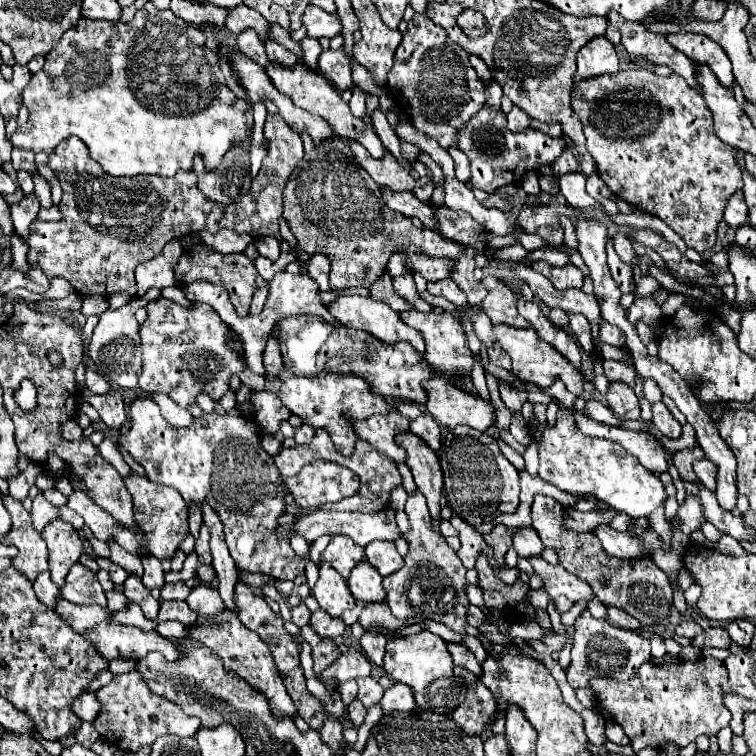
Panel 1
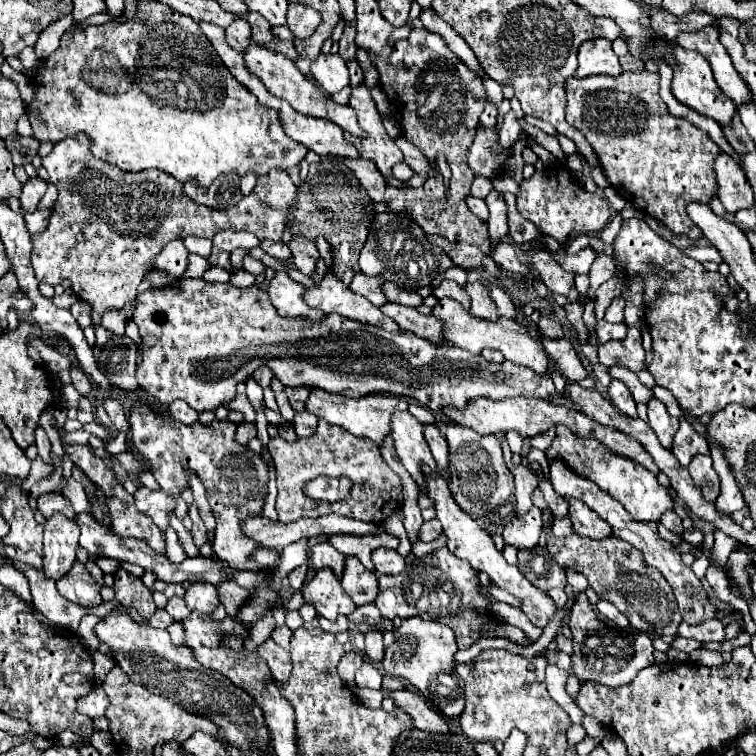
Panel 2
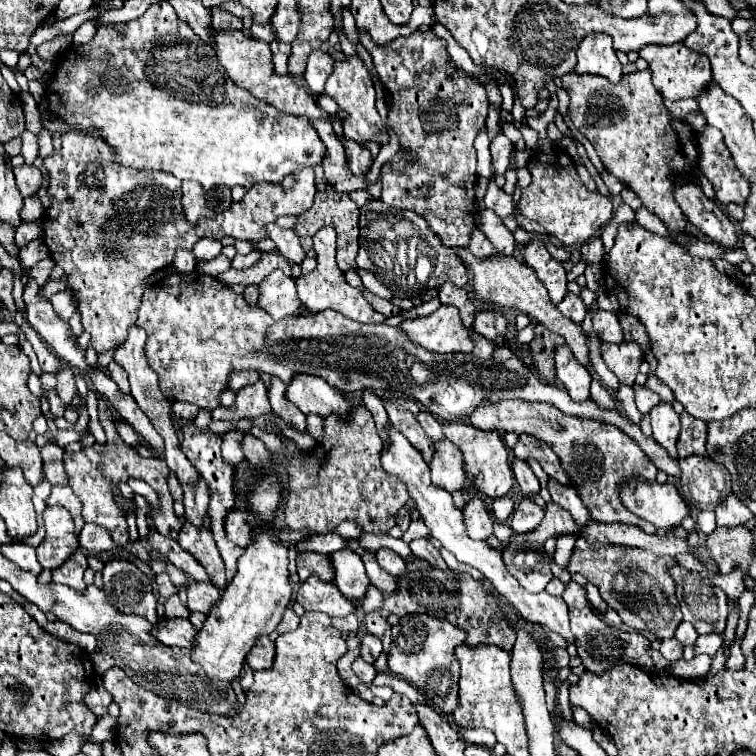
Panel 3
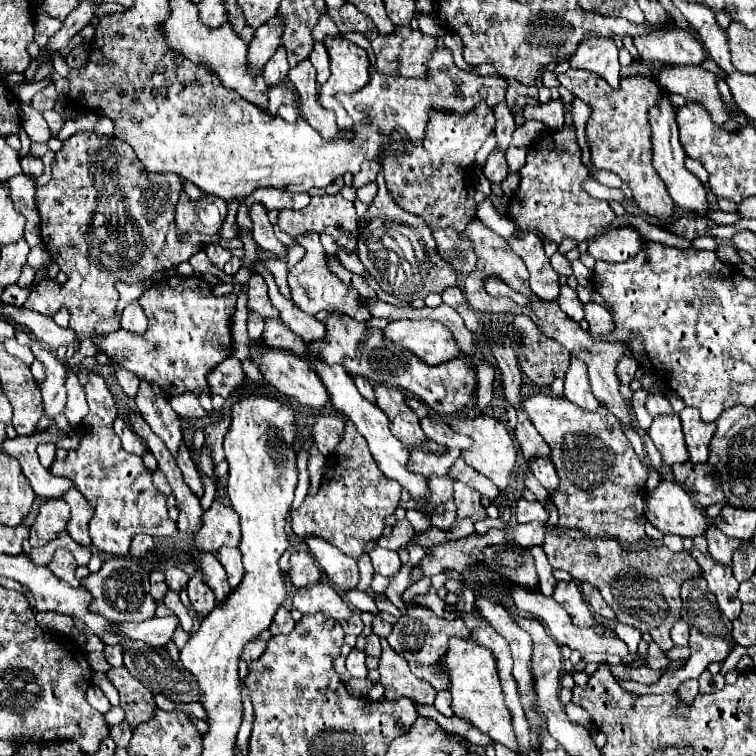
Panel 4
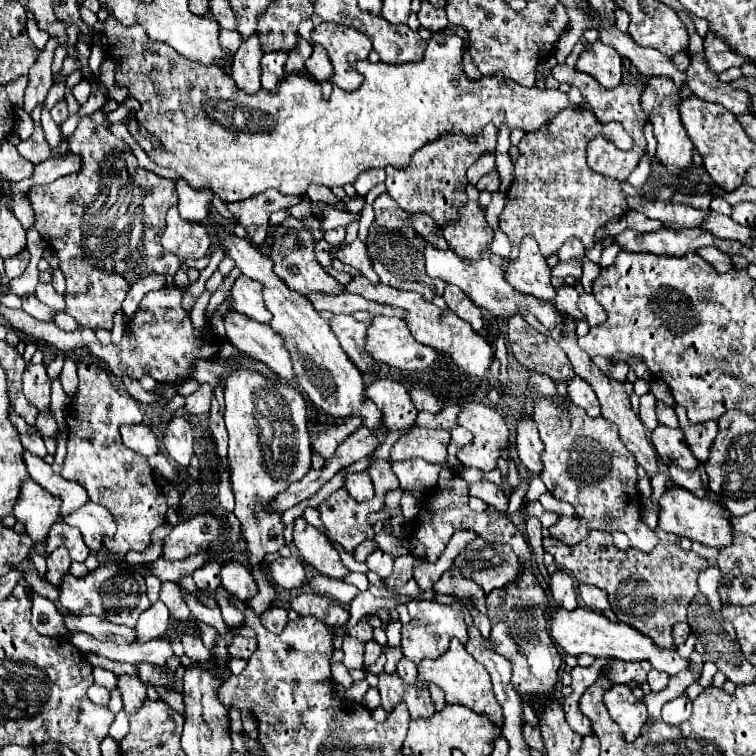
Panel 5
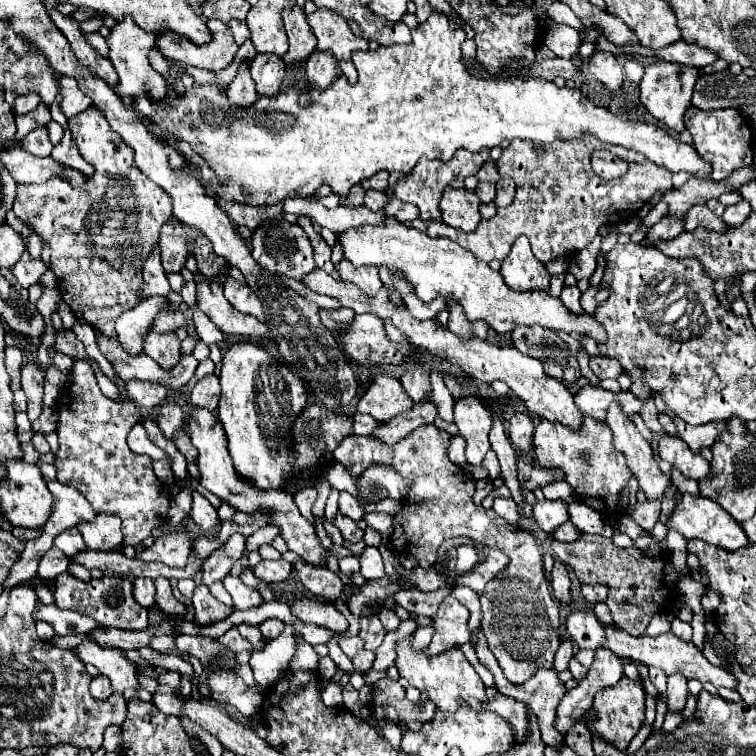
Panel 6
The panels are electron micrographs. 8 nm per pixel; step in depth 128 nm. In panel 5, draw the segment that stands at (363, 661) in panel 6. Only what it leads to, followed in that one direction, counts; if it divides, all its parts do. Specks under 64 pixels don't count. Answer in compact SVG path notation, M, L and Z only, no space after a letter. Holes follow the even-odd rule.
M372 640L372 644L366 644L366 650L364 650L364 668L368 668L370 664L374 664L378 660L382 652L382 646L378 642Z

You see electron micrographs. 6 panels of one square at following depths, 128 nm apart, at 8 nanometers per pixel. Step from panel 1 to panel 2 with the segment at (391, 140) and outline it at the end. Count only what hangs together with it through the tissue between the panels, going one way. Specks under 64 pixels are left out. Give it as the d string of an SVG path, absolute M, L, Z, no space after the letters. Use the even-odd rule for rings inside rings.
M357 48L356 58L364 75L364 83L369 90L380 85L379 74L376 67L370 62L367 52L363 48Z

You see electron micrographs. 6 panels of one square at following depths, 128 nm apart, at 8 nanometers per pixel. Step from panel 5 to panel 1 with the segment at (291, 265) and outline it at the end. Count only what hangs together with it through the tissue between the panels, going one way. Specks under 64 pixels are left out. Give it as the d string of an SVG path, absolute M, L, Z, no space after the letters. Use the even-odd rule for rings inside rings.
M338 296L326 308L344 326L372 332L376 338L388 344L408 340L420 352L420 356L424 356L424 340L420 332L408 328L400 316L384 302L376 302L364 296Z

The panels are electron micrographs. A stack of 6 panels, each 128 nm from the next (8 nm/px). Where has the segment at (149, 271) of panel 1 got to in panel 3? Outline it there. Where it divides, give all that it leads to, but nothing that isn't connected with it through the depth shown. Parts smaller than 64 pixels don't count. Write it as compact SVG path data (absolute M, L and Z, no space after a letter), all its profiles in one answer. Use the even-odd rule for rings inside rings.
M180 250L176 252L176 260L174 260L174 266L180 274L188 274L188 272L194 272L194 266L196 266L196 256L188 250Z

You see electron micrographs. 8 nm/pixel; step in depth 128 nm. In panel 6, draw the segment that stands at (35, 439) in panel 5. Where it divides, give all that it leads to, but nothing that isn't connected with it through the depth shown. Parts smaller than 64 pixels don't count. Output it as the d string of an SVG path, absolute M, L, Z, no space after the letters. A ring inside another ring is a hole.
M16 412L16 436L22 444L30 442L30 438L32 438L32 428L30 428L30 420L28 420L26 412Z

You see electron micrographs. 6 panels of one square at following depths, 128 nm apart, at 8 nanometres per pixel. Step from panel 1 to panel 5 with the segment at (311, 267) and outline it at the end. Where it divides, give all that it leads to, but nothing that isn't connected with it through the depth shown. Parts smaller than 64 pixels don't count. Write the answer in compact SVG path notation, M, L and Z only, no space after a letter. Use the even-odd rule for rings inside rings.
M276 190L262 192L260 196L252 196L242 202L226 204L230 214L236 216L236 222L242 224L248 232L248 240L254 244L264 244L270 232L270 214L280 208L290 208L300 200L294 196L284 196Z

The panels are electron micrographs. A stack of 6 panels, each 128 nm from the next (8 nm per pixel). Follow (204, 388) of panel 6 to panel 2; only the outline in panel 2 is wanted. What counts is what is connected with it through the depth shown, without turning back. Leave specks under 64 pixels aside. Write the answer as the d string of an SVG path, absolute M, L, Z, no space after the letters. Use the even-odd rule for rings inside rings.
M174 400L170 406L168 406L168 412L174 420L182 422L182 424L194 424L198 420L198 412L194 408L190 408L184 400Z

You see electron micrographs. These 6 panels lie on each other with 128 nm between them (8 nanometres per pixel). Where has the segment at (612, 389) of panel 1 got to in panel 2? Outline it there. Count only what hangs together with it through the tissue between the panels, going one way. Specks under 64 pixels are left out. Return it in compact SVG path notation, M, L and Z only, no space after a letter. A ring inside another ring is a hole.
M612 380L610 388L608 388L608 394L610 394L610 402L620 412L624 412L630 418L636 416L636 402L632 400L632 394L628 392L628 388L624 388L624 384L620 380Z

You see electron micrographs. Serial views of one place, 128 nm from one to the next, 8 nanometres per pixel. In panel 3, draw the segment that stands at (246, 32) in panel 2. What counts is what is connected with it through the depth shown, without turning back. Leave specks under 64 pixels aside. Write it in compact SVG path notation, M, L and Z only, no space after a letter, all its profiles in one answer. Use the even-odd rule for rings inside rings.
M210 8L210 16L212 16L212 28L216 28L216 30L242 28L242 20L222 8Z

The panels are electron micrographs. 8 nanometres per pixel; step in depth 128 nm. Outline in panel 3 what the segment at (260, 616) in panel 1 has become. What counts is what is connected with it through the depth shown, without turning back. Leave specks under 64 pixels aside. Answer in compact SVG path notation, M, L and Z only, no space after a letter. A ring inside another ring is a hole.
M186 520L180 528L180 536L178 542L184 550L192 552L192 556L196 556L196 560L200 560L200 564L204 564L206 572L212 576L212 584L216 584L216 588L224 588L226 584L226 570L224 570L224 562L218 554L218 548L214 544L212 532L206 526L194 526L190 520Z

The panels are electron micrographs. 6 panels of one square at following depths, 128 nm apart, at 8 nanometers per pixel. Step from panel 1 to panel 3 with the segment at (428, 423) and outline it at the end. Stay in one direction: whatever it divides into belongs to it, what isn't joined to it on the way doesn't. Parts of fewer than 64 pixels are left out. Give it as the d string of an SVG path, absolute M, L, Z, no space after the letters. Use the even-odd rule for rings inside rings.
M440 440L434 446L436 446L436 452L430 462L432 482L446 492L470 488L474 480L468 476L464 468L462 452L450 440Z

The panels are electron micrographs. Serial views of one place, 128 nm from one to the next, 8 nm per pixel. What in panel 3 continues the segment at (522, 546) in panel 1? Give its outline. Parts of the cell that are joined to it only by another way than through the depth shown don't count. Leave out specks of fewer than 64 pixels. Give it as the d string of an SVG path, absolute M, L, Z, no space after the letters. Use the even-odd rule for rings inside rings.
M522 498L518 508L512 514L512 532L514 534L532 532L540 524L542 518L544 518L544 508L540 508L528 498Z

